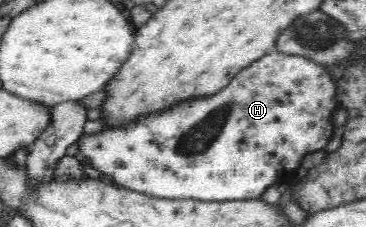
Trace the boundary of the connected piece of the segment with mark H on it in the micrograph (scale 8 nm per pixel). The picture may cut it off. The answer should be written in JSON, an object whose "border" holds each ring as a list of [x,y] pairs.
{"border":[[[270,50],[262,58],[251,62],[238,74],[234,75],[225,87],[220,89],[220,92],[210,94],[210,96],[196,97],[180,104],[174,104],[172,108],[160,112],[160,114],[148,114],[148,116],[140,116],[134,122],[130,122],[128,126],[118,126],[114,130],[103,130],[97,134],[90,136],[81,136],[78,140],[80,146],[80,157],[86,158],[92,164],[92,167],[100,171],[103,175],[108,175],[115,184],[120,184],[130,190],[135,190],[138,193],[152,194],[158,198],[198,198],[196,201],[204,200],[244,200],[244,198],[261,198],[274,183],[282,183],[288,181],[291,176],[303,166],[302,162],[306,154],[323,150],[328,144],[328,140],[334,134],[334,124],[332,124],[332,114],[336,106],[340,106],[336,92],[336,82],[332,80],[330,72],[326,68],[322,68],[312,59],[301,55],[288,55],[280,53],[276,50]]]}

